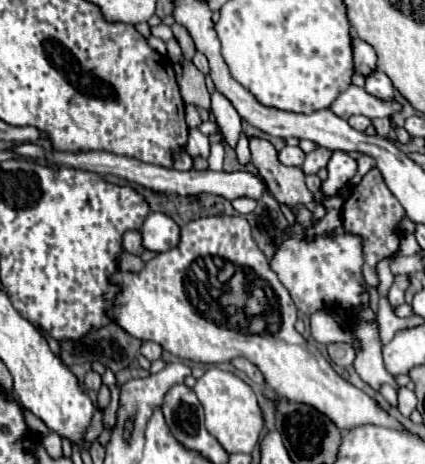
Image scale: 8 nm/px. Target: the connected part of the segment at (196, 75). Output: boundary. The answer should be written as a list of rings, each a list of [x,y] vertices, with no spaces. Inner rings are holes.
[[[183,67],[179,89],[181,89],[181,97],[185,103],[197,105],[209,111],[209,91],[205,87],[205,75],[197,67]]]

